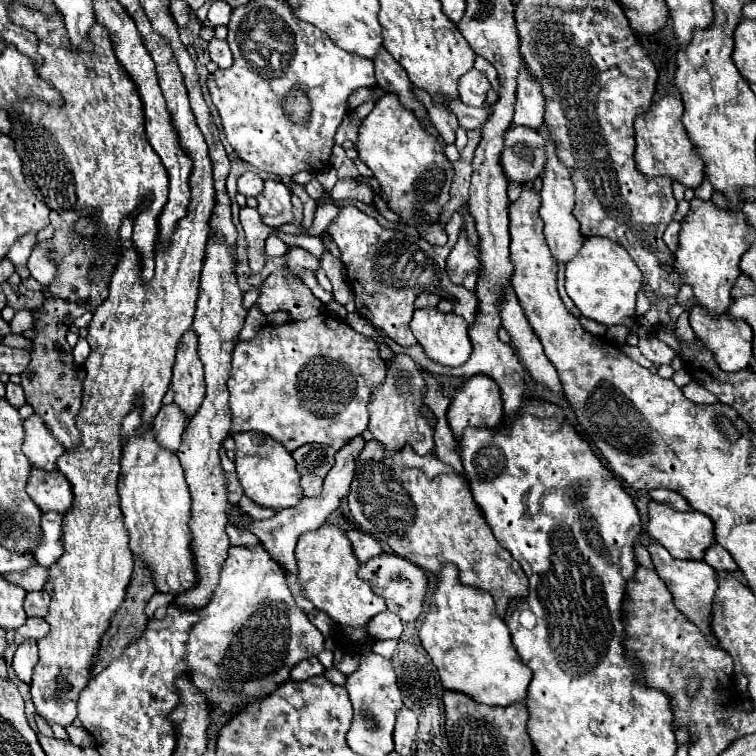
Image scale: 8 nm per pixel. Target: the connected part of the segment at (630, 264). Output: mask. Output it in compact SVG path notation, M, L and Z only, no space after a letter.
M585 237L583 247L567 263L565 271L565 289L575 307L581 311L583 317L611 325L627 325L633 327L635 323L635 295L641 287L641 271L631 259L631 255L611 239L605 237Z

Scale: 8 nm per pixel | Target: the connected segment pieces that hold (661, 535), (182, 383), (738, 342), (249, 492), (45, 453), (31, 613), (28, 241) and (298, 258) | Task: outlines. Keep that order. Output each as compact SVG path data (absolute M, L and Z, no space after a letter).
M649 503L649 525L647 533L653 541L661 543L675 559L703 559L705 551L715 543L713 521L699 511L675 511L663 503Z
M193 329L183 333L179 339L171 389L175 391L175 403L185 413L185 417L191 419L205 397L203 365L197 355L197 335Z
M699 305L691 309L689 323L699 341L703 341L715 355L717 365L723 371L747 369L753 359L753 331L741 319L729 319L727 315L709 317Z
M255 431L237 433L233 439L235 439L237 475L245 495L251 501L255 501L261 507L281 511L281 509L295 507L299 499L303 499L303 489L299 485L299 471L295 467L295 459L283 445L279 445L269 435L255 433Z
M31 415L29 419L25 419L23 453L41 471L55 471L57 459L63 455L61 443L53 439L51 431L47 431L39 415Z
M45 589L41 591L31 591L25 597L25 613L27 617L45 617L49 607L49 595Z
M31 233L31 235L23 235L21 239L19 239L19 243L15 243L13 247L11 247L11 251L7 253L7 259L15 265L15 267L25 267L27 265L27 259L29 259L29 255L31 255L31 251L33 251L33 247L35 247L35 235Z
M293 249L293 251L289 251L287 255L287 269L293 273L293 275L297 275L299 277L299 273L303 271L303 269L311 269L311 271L317 271L317 267L319 267L319 259L315 259L309 251L305 251L305 249Z

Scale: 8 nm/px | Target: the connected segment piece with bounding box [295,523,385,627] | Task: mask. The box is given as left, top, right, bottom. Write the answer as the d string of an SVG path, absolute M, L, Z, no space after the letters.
M325 523L315 531L303 533L295 547L295 557L297 557L299 581L303 583L305 597L311 599L311 603L319 611L325 611L333 621L349 627L361 627L373 615L385 609L383 599L371 591L371 583L359 579L357 571L361 563L357 561L351 541L345 537L345 531L341 531L339 527Z

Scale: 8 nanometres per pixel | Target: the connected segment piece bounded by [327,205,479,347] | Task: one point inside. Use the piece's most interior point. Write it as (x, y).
(387, 269)

